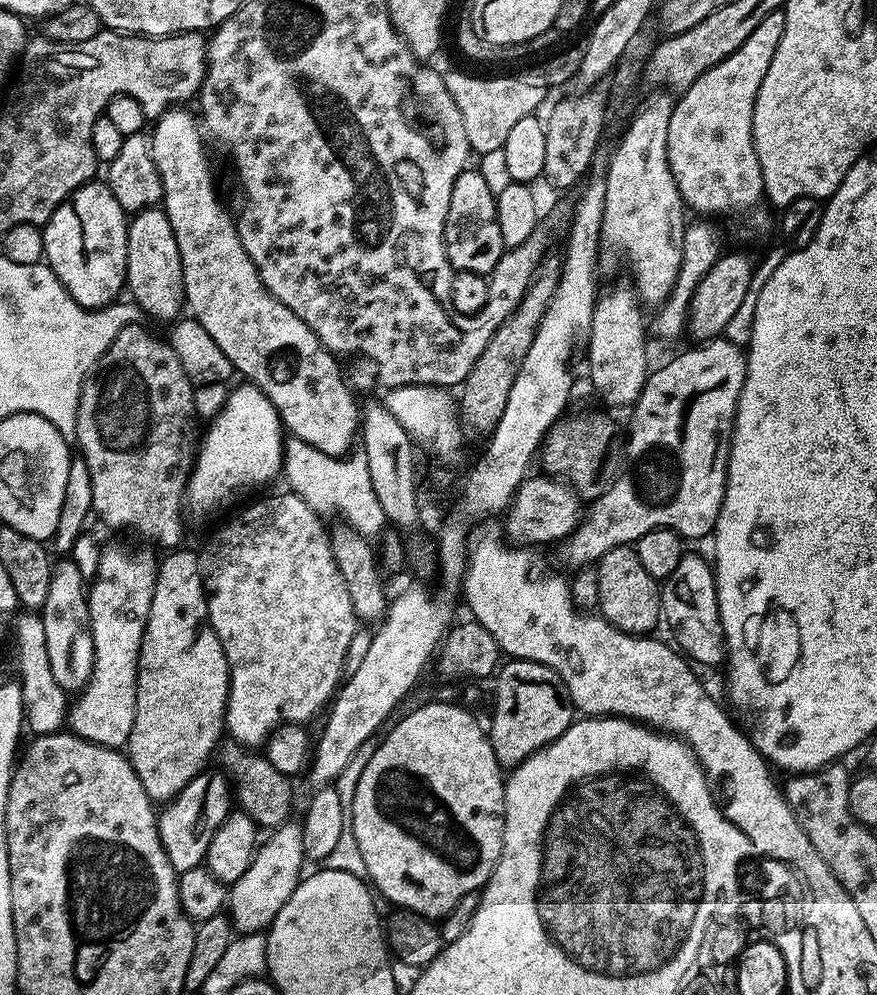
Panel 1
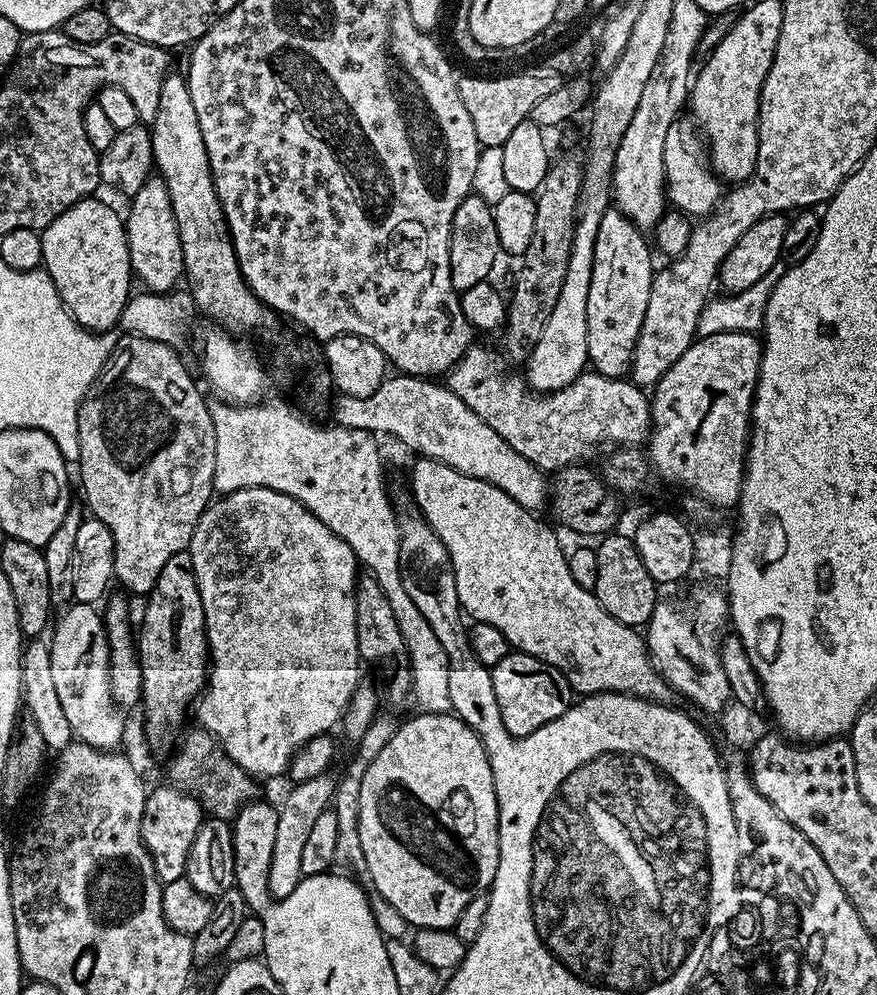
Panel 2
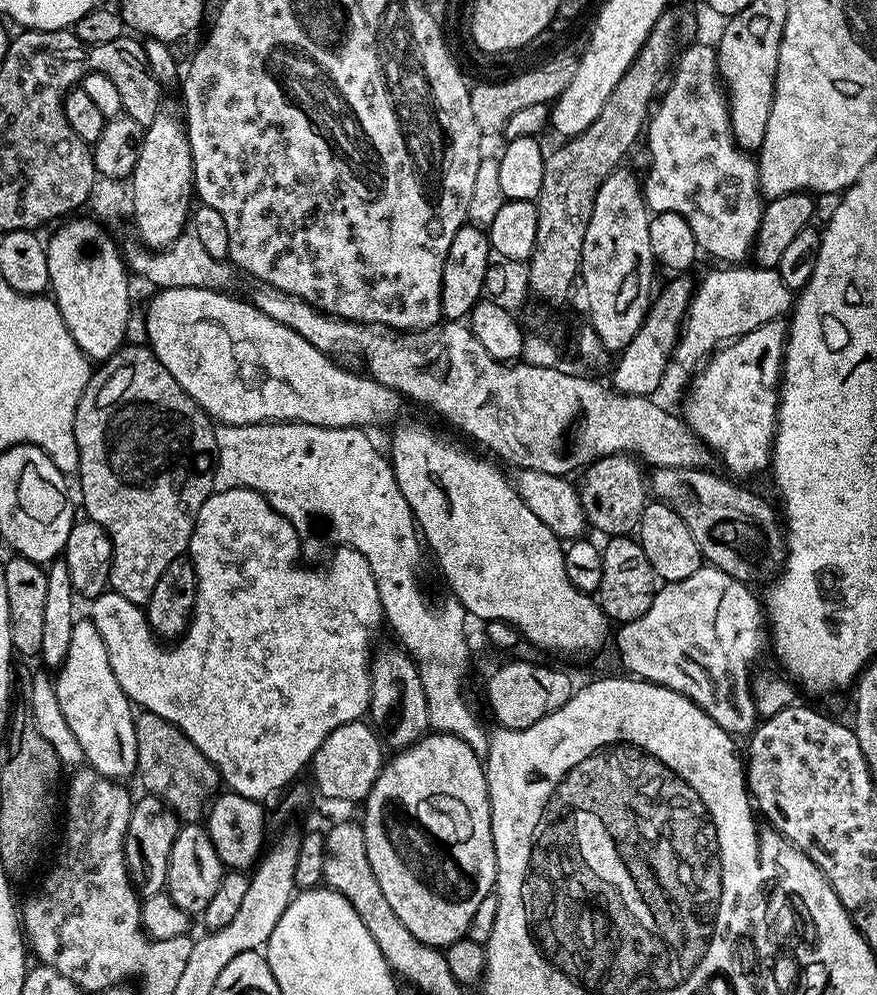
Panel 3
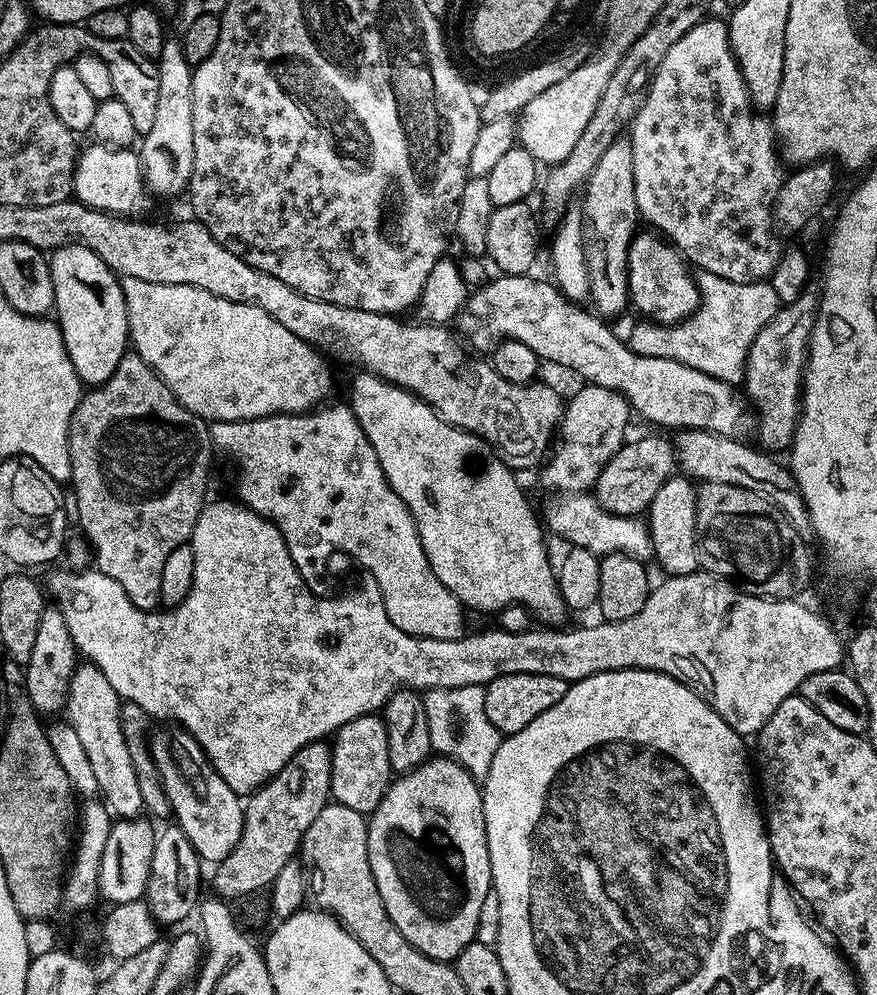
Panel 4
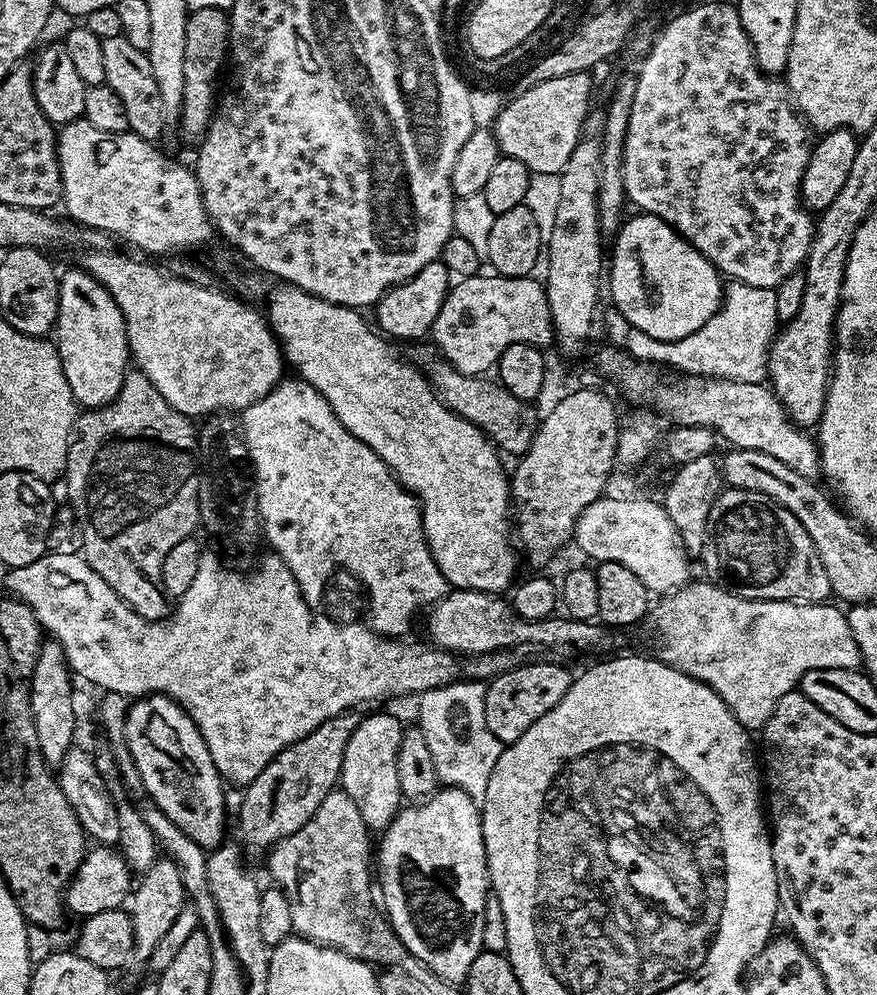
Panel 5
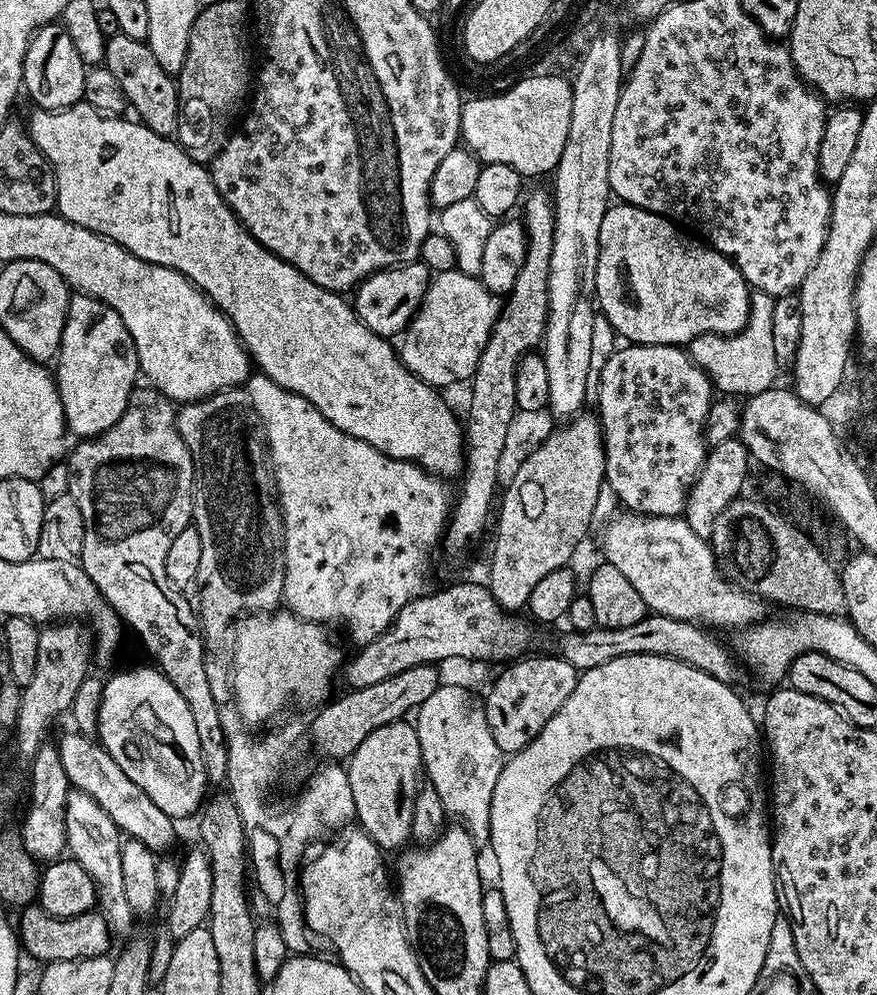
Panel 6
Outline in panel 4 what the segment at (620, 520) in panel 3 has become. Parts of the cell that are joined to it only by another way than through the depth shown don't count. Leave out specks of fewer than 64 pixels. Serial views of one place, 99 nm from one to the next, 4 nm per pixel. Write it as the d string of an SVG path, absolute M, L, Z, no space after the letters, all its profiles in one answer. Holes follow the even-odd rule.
M664 436L629 439L616 451L614 458L606 462L602 474L596 480L594 495L610 514L639 517L647 513L650 502L654 502L654 494L658 494L662 482L669 480L677 468L678 452L671 439L667 440Z

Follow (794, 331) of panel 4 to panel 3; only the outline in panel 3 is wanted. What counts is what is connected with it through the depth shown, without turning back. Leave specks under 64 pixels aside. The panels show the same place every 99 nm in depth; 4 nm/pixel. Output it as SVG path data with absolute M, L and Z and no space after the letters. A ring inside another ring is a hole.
M780 318L768 321L717 348L693 375L697 376L688 388L682 419L705 448L724 459L729 477L752 476L771 465L776 408L780 404L780 370L787 341L787 323Z

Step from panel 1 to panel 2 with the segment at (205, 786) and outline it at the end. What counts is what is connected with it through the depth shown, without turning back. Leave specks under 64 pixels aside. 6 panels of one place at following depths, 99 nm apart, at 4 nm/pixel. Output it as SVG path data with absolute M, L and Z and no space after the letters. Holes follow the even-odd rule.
M163 786L147 793L142 810L142 842L150 854L154 864L156 877L161 885L175 880L185 879L188 871L188 855L194 842L194 834L198 834L201 824L206 819L206 813L199 802L189 792L181 788Z

